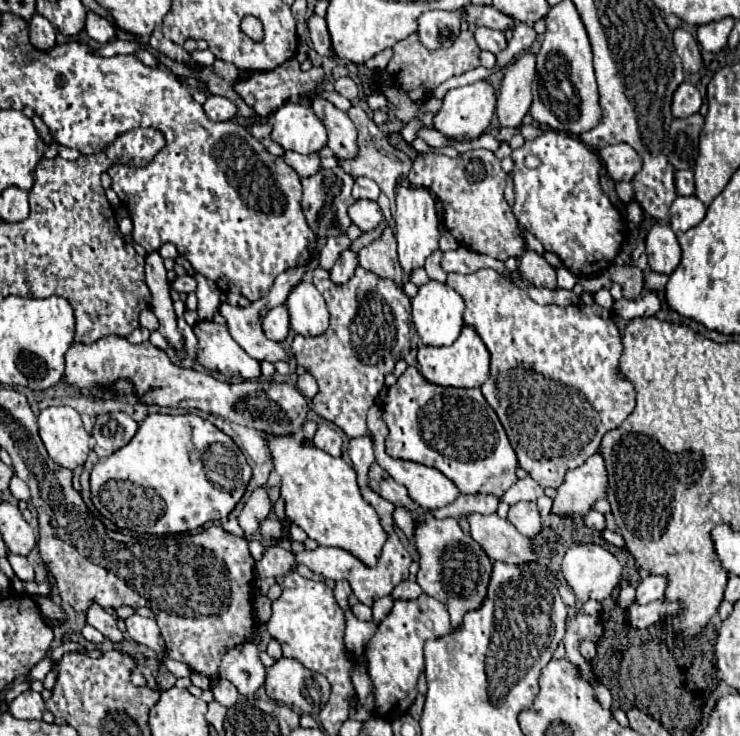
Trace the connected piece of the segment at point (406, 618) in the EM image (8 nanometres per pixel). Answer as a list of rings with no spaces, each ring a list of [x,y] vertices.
[[[420,595],[412,601],[394,601],[390,615],[378,625],[376,635],[366,643],[368,673],[374,683],[376,711],[374,715],[382,719],[398,719],[414,703],[418,691],[416,681],[424,671],[424,641],[436,639],[452,631],[446,607],[434,597]]]

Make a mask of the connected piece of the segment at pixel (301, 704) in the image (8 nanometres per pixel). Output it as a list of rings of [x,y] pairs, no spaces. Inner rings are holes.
[[[280,657],[266,669],[266,695],[278,703],[318,717],[330,697],[330,683],[324,675],[302,667],[296,659]]]

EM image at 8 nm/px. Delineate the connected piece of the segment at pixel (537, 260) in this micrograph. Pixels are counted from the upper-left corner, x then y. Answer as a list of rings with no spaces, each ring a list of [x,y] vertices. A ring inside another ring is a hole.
[[[524,251],[518,273],[534,287],[556,289],[556,271],[536,251]]]

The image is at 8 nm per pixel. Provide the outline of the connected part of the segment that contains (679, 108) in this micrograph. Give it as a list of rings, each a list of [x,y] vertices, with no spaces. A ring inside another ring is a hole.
[[[682,83],[676,91],[674,91],[674,99],[672,99],[672,115],[674,117],[690,117],[694,113],[698,113],[702,105],[702,97],[698,93],[698,89],[692,83]]]

